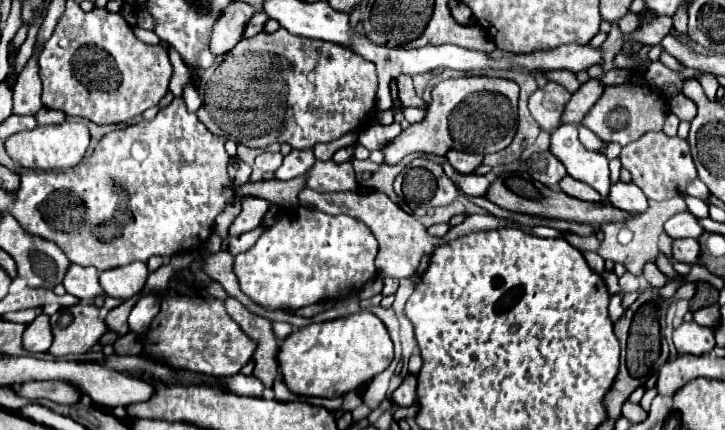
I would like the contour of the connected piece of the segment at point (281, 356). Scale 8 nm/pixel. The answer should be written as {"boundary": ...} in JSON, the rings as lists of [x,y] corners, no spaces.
{"boundary":[[[372,312],[314,322],[294,330],[278,348],[278,370],[290,392],[298,396],[338,398],[384,372],[394,358],[394,344],[386,326]]]}

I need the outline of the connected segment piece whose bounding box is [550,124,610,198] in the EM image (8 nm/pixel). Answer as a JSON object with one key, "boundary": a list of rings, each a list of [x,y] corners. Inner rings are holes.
{"boundary":[[[562,124],[554,132],[550,140],[550,152],[558,160],[562,160],[572,178],[586,182],[588,186],[598,190],[602,198],[606,198],[610,190],[610,160],[602,156],[602,152],[586,150],[578,140],[578,130],[574,124]]]}

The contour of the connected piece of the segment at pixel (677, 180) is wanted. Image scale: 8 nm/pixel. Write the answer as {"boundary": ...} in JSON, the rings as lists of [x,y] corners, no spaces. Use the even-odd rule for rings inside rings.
{"boundary":[[[648,132],[640,140],[622,148],[622,166],[632,174],[632,182],[646,194],[648,200],[668,200],[684,196],[686,186],[696,180],[696,166],[690,154],[688,140],[666,136],[664,132]]]}

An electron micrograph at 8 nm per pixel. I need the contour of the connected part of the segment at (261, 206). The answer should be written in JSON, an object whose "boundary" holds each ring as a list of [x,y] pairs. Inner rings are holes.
{"boundary":[[[242,198],[242,212],[240,212],[240,216],[234,220],[234,224],[230,226],[226,242],[228,242],[230,238],[242,234],[242,232],[248,232],[248,230],[258,228],[260,222],[262,222],[262,218],[264,218],[264,214],[268,212],[270,206],[272,206],[272,204],[270,204],[268,200],[264,200],[264,198]]]}

